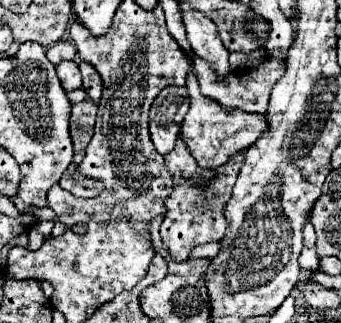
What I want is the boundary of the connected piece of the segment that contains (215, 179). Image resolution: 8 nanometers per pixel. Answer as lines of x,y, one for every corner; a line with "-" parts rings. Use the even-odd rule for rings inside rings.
177,138
175,148
165,156
165,162
173,176
175,190
171,192
171,198
167,198
167,216
161,224
161,238
167,250
171,252
173,260
183,262
189,258
189,252
195,246
205,242
219,242
223,238
223,232
227,228
227,222
223,218
223,208
229,200
229,190
235,184
235,176
243,164
243,152
235,154
227,164
215,170
199,170
197,162
183,146
183,140

